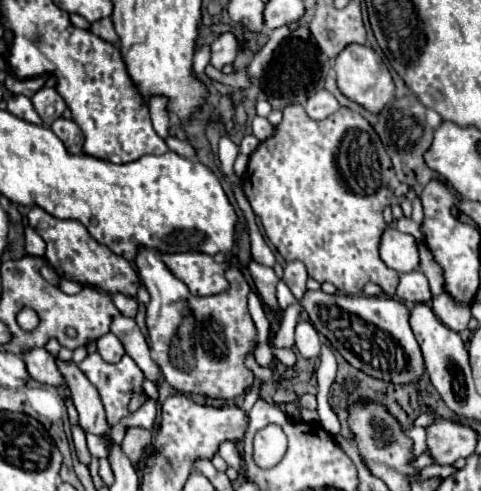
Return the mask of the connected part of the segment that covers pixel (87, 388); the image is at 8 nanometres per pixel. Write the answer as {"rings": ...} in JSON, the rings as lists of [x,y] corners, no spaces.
{"rings":[[[57,359],[57,365],[59,365],[59,369],[65,377],[65,383],[71,389],[73,403],[75,403],[75,409],[79,413],[81,427],[85,431],[93,433],[93,435],[107,437],[111,427],[107,423],[105,407],[101,403],[101,397],[99,397],[99,391],[95,389],[95,385],[79,371],[79,367],[73,361],[63,363],[63,361]]]}

